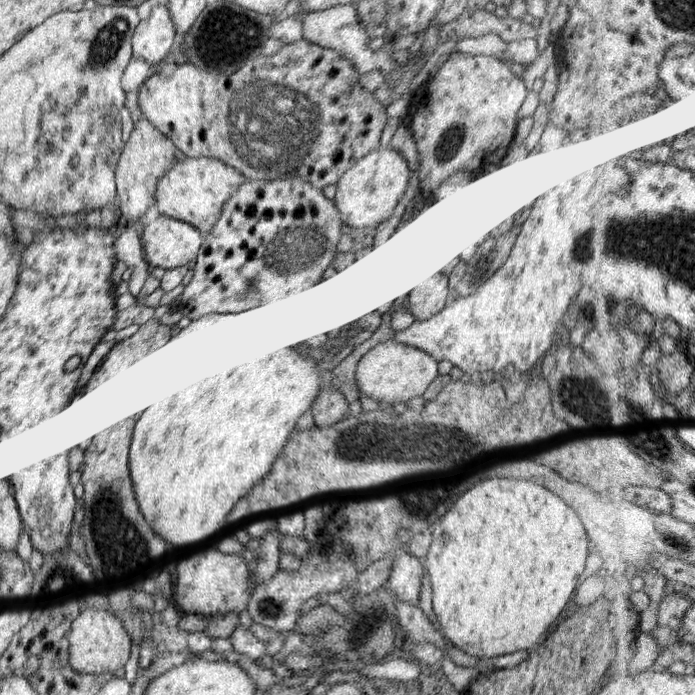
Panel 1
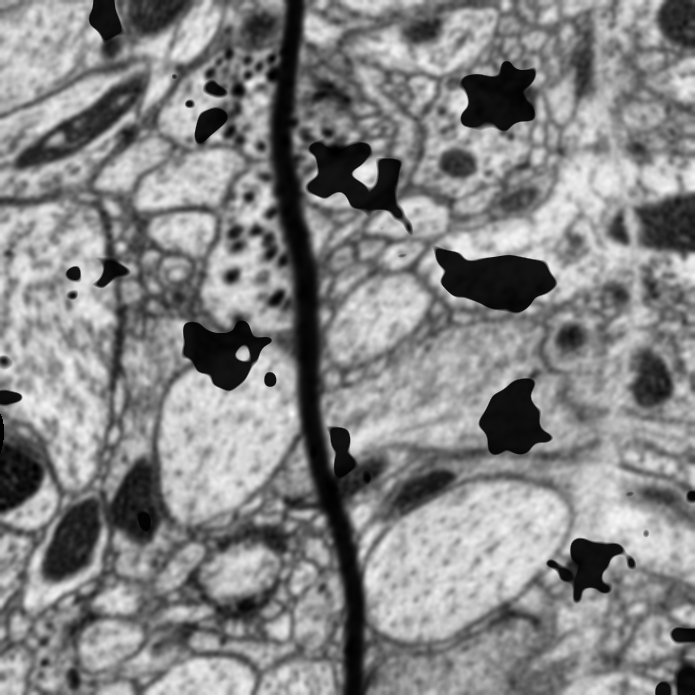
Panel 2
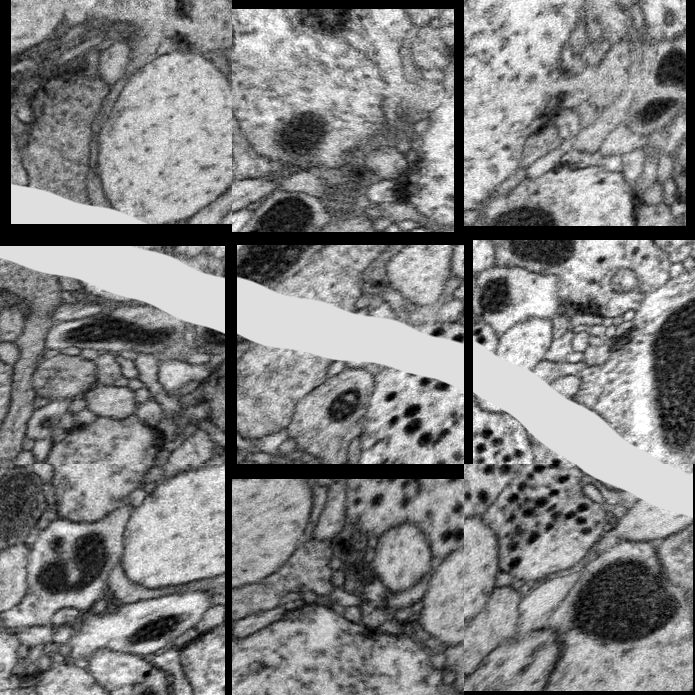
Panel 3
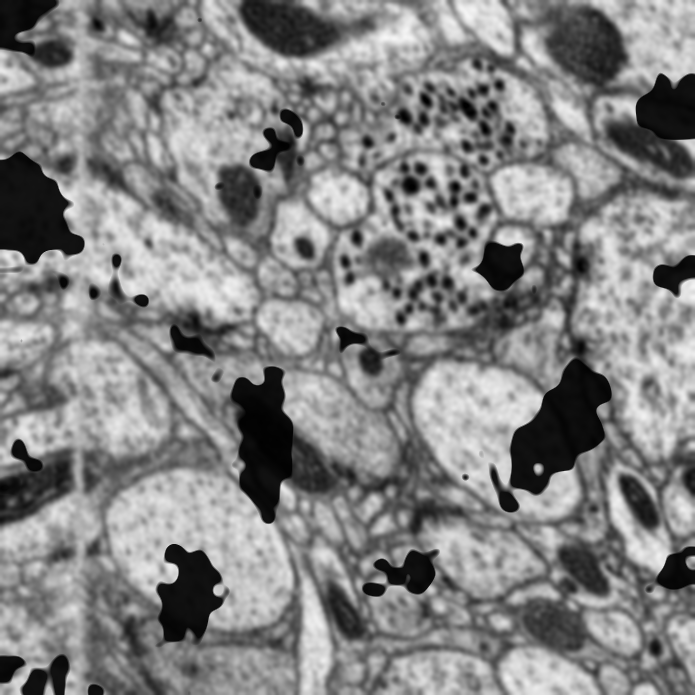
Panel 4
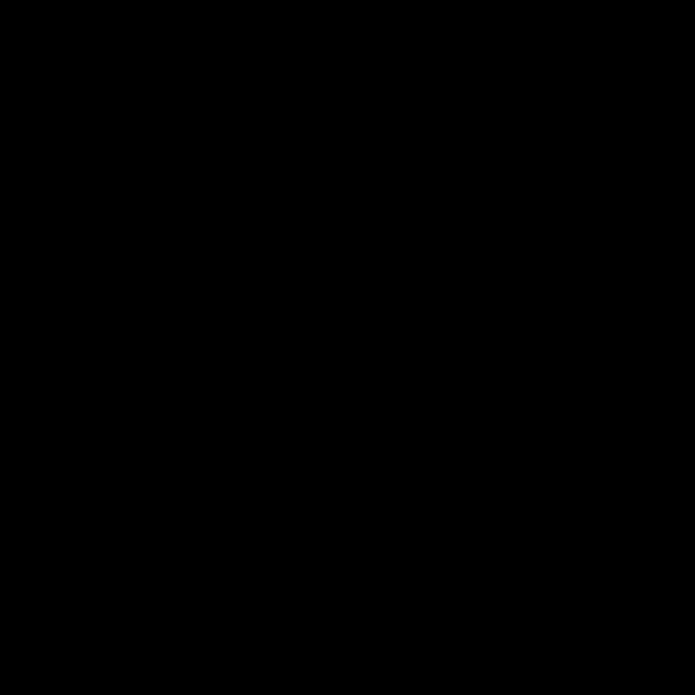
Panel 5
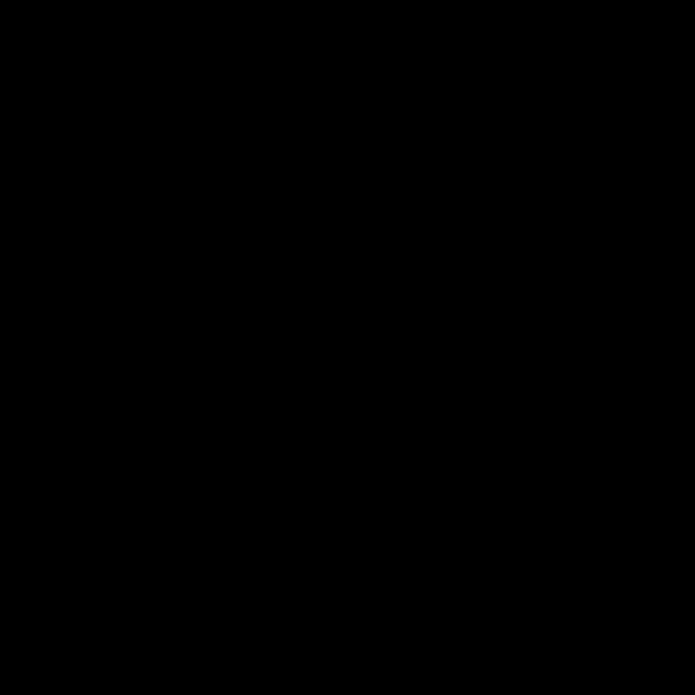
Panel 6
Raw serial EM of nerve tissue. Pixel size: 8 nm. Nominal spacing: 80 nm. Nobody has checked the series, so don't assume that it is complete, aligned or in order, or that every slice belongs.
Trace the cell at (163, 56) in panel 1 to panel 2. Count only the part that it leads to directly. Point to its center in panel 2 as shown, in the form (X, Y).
(197, 29)

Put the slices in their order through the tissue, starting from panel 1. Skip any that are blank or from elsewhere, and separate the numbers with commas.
1, 2, 4, 3

